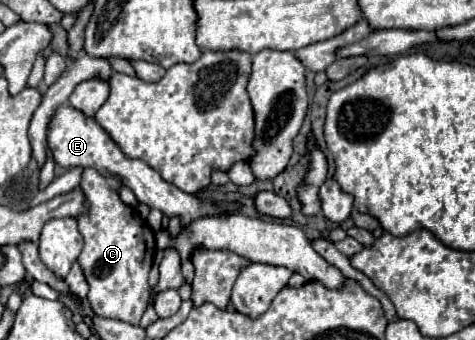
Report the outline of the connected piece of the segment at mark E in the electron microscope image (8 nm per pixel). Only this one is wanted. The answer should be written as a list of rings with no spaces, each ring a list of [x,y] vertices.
[[[69,103],[61,105],[57,109],[57,113],[55,113],[55,117],[51,119],[49,131],[47,131],[47,143],[49,143],[51,151],[53,151],[53,157],[55,157],[57,165],[61,165],[61,167],[93,167],[105,177],[117,177],[121,183],[125,183],[135,193],[139,203],[145,203],[151,209],[159,209],[169,217],[179,215],[181,225],[187,225],[189,221],[193,221],[193,219],[197,219],[201,215],[231,213],[237,207],[237,205],[213,207],[211,203],[199,201],[195,195],[183,193],[175,185],[161,179],[161,175],[157,171],[153,171],[141,159],[129,159],[127,155],[123,155],[123,151],[109,137],[109,133],[95,121],[95,117],[81,115],[81,111],[77,111],[75,107],[69,107]]]

